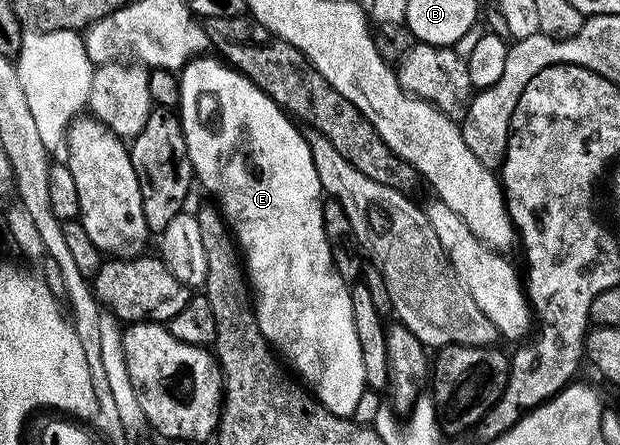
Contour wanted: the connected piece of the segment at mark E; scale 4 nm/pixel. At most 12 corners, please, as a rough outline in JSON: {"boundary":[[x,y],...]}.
{"boundary":[[225,61],[176,113],[260,332],[318,403],[368,387],[307,135]]}

